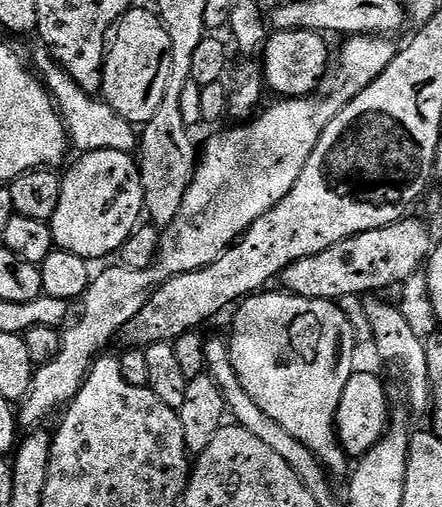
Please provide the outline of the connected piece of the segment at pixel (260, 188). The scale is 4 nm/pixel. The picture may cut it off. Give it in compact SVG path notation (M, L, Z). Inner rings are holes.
M352 35L347 38L348 41L344 45L344 50L340 53L340 90L337 93L328 93L325 97L320 97L321 95L309 95L307 97L289 97L287 99L280 99L277 105L272 105L264 114L261 115L257 121L252 121L249 125L244 125L241 129L232 129L229 133L216 133L208 142L205 143L204 149L202 145L202 152L199 154L198 160L196 162L196 171L192 175L192 181L188 184L188 190L186 195L182 199L182 205L178 211L178 215L172 220L171 225L167 226L163 230L162 236L160 238L160 247L156 255L155 261L149 269L134 269L131 271L125 271L123 268L115 267L116 269L104 269L100 274L93 276L88 283L88 289L84 293L84 296L79 298L78 306L80 305L80 314L75 317L74 320L63 330L60 339L60 350L58 355L54 360L51 361L49 365L39 366L35 370L34 376L32 378L32 390L28 393L27 397L24 398L22 404L18 409L18 421L21 426L28 425L27 427L36 427L51 415L52 409L59 410L61 407L67 406L72 402L78 395L80 388L84 386L84 379L88 375L88 370L92 368L93 361L97 357L101 356L104 344L111 339L112 336L119 334L123 330L125 325L128 325L130 319L134 315L142 311L142 307L152 298L152 292L158 288L159 285L165 285L168 280L172 277L177 277L178 275L186 275L190 271L198 271L202 267L206 267L210 263L214 263L227 249L231 249L241 237L244 236L245 231L254 224L257 219L262 215L266 215L266 211L270 211L279 201L281 201L284 196L288 194L294 187L294 183L298 183L298 175L302 175L302 167L306 167L306 159L310 159L310 155L314 155L314 147L318 147L318 139L322 135L322 131L326 131L328 124L342 111L347 105L350 104L352 99L358 96L359 93L366 88L367 85L371 83L374 79L378 79L378 75L382 75L382 71L386 71L386 67L396 58L398 52L398 45L395 45L394 40L389 39L384 35Z

